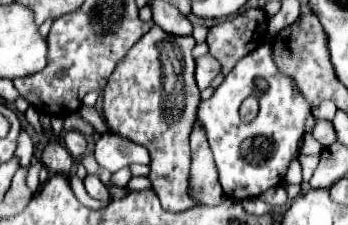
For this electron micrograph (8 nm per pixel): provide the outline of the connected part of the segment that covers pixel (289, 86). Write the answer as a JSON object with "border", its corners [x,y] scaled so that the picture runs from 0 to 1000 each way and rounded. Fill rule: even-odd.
{"border":[[[756,196],[750,213],[704,249],[670,302],[670,320],[658,320],[618,418],[601,444],[578,453],[566,489],[566,542],[578,542],[595,596],[641,853],[670,889],[704,889],[733,880],[784,827],[802,827],[825,773],[836,711],[859,693],[859,649],[876,596],[876,533],[888,507],[894,471],[859,409],[848,356],[813,329],[790,284],[779,196]],[[733,338],[761,347],[773,364],[773,400],[750,436],[739,524],[704,551],[687,524],[687,471],[698,436],[727,409]]]}

